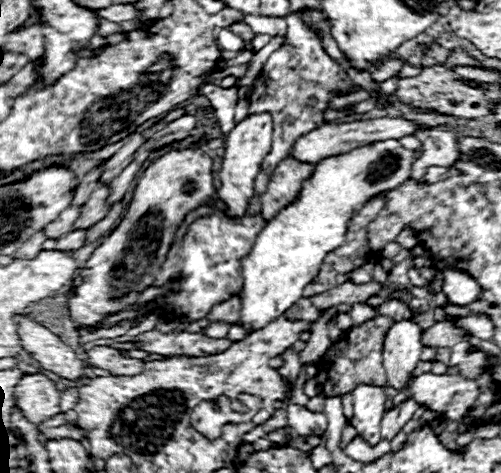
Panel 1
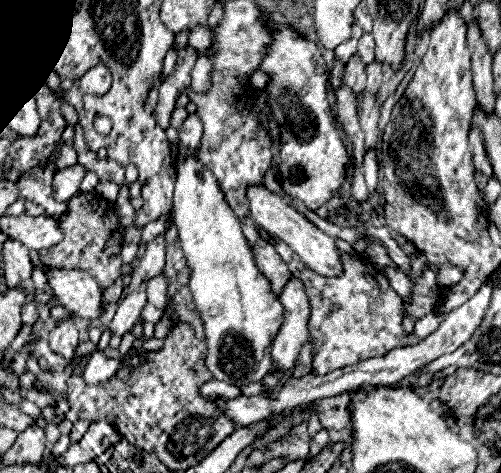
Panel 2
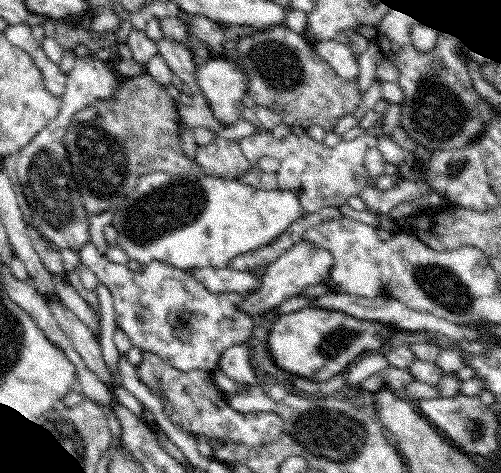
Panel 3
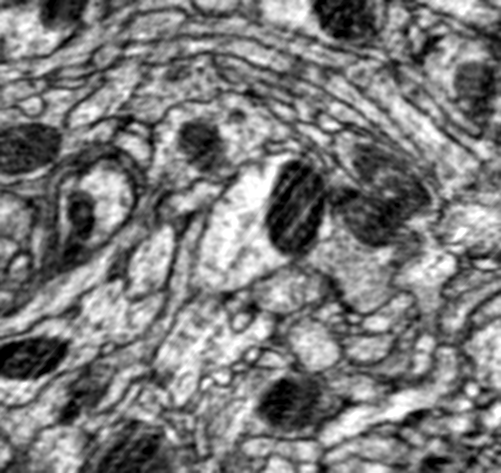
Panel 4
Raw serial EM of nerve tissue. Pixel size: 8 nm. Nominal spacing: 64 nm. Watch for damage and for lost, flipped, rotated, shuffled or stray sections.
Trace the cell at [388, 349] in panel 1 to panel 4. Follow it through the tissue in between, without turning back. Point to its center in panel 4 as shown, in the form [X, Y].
[317, 349]

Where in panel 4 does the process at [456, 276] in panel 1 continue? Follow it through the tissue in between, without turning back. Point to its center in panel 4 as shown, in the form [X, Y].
[382, 320]

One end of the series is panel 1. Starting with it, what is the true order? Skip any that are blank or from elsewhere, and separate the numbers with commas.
1, 2, 3, 4

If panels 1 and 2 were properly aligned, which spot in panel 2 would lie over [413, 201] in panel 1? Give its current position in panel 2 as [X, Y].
[186, 364]

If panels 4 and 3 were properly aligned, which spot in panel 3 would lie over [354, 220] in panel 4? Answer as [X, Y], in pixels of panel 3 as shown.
[118, 174]

